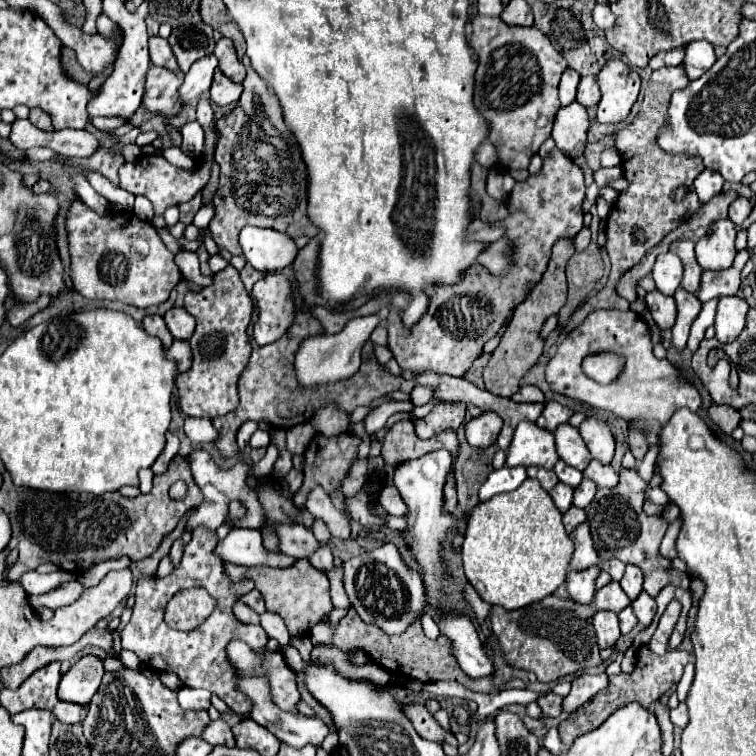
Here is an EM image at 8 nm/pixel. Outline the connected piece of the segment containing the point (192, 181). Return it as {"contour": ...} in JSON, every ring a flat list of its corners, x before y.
{"contour":[[201,98,199,106,197,106,197,122,203,126,205,130,205,148,203,154,199,156,201,160,195,164,193,170,183,170,177,168,169,162,163,162,163,156,159,154,141,154,135,162,125,162,119,168,119,186,127,192,133,194,143,194,145,198,151,200,155,216,163,216,163,212,173,206,173,204,181,204,181,202,189,202,207,182,211,176,211,166,213,166,213,146,217,146,217,128,215,128,215,118,213,118,213,108,209,104,209,100]]}

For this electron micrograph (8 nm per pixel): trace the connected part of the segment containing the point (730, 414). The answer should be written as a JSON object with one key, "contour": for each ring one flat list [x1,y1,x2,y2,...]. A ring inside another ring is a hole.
{"contour":[[713,404,709,408,709,416,715,424,725,424,725,434,731,434,731,430,737,426,737,422,741,422,741,414,731,408,731,406,719,406,719,404]]}

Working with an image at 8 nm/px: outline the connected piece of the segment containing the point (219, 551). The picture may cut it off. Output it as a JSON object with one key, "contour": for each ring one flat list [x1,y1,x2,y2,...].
{"contour":[[233,528,229,536,221,540,213,552,225,562,233,562,241,566,285,568,295,562,295,558,265,550,261,532,253,528]]}

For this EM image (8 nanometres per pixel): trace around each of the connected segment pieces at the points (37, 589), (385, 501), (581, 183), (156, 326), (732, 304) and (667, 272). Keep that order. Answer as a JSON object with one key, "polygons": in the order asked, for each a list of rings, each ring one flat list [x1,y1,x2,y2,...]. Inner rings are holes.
{"polygons":[[[55,570,51,574,37,574,37,572,25,572,21,576,21,586,25,588,27,594,47,594,57,590,59,586,67,584,67,582,75,582,77,576,63,572,63,570]],[[385,484,379,492,379,504,385,506,385,510,393,516,405,516,407,514,407,506,399,496,399,490,393,484]],[[553,150,549,154,549,158,543,160,543,168,539,174,529,176,525,182,517,182,507,206,511,210,509,218,505,218,503,222,497,222,497,226,505,226,507,228,507,238,513,240,515,246,515,262,517,266,513,270,509,270,505,274,505,278,495,278,489,274,489,270,485,270,485,266,477,264,469,270,469,274,465,276,463,282,453,284,453,286,435,286,433,290,429,290,431,296,431,304,427,314,413,326,413,328,405,328,401,324,401,310,399,308,391,308,389,312,389,350,393,352,395,360,399,362,399,366,403,370,409,370,413,374,423,374,425,370,433,370,435,374,449,374,449,376,463,376,473,360,481,354,483,344,487,340,491,340,497,330,503,324,503,304,505,304,505,318,511,316,513,308,525,300,527,296,527,286,535,286,541,278,541,274,545,272,549,260,551,260,551,248,559,238,569,238,575,236,581,228,583,228,583,198,585,198,585,180,583,180,583,170,565,154,561,154,559,150],[461,298,473,298,473,304,461,304]],[[149,314,149,316,145,316,145,318,143,318,143,322,141,322,141,324,143,324,143,328,145,328,145,332,147,332,147,334,161,338,165,348,169,348,169,346,171,346,173,336,169,334,169,328,165,326,165,318,163,318,163,316,159,316,159,314]],[[725,296,719,300,717,316,715,316,715,330,721,342,735,342,745,328,749,304,739,296]],[[673,252,659,254,651,274,657,284,657,290,665,296,673,296,683,278,683,264,677,258,677,254,673,254]]]}

